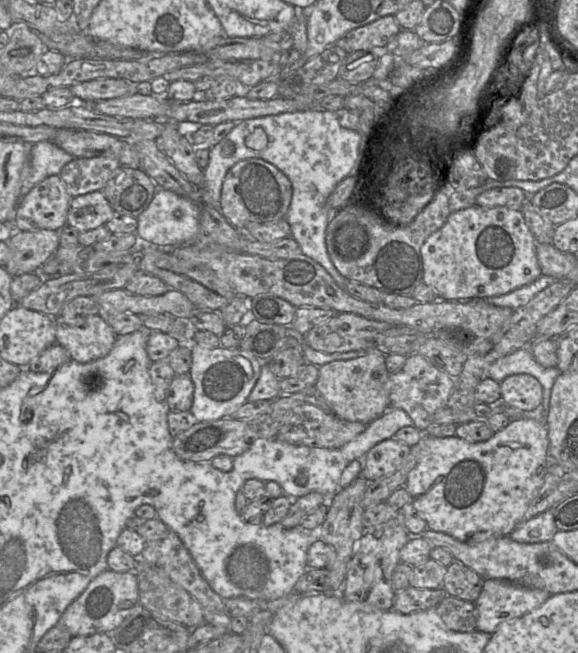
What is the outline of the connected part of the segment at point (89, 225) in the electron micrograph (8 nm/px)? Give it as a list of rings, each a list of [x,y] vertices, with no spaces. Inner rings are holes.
[[[94,191],[75,196],[70,202],[67,225],[78,232],[104,226],[114,214],[114,210],[102,191]]]

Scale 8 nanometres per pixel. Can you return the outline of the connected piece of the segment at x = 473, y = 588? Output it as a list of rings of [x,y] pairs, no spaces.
[[[459,561],[447,566],[442,588],[448,596],[475,602],[483,588],[484,578]]]

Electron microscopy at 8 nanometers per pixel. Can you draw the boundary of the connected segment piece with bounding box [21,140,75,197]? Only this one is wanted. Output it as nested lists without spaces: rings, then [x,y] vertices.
[[[51,140],[34,143],[31,151],[30,172],[22,184],[21,197],[47,177],[59,175],[62,168],[74,158]]]

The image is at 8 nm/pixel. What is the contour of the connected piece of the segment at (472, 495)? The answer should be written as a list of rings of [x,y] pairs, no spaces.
[[[521,418],[511,420],[508,425],[500,431],[494,432],[493,435],[484,442],[471,443],[463,440],[456,435],[451,437],[438,438],[423,434],[418,446],[418,461],[416,466],[408,474],[404,487],[411,496],[411,504],[418,512],[420,517],[426,521],[428,530],[446,533],[460,541],[467,543],[481,542],[492,537],[509,536],[510,533],[523,522],[524,514],[529,505],[538,495],[548,472],[548,449],[549,438],[548,430],[544,423],[534,419]]]

